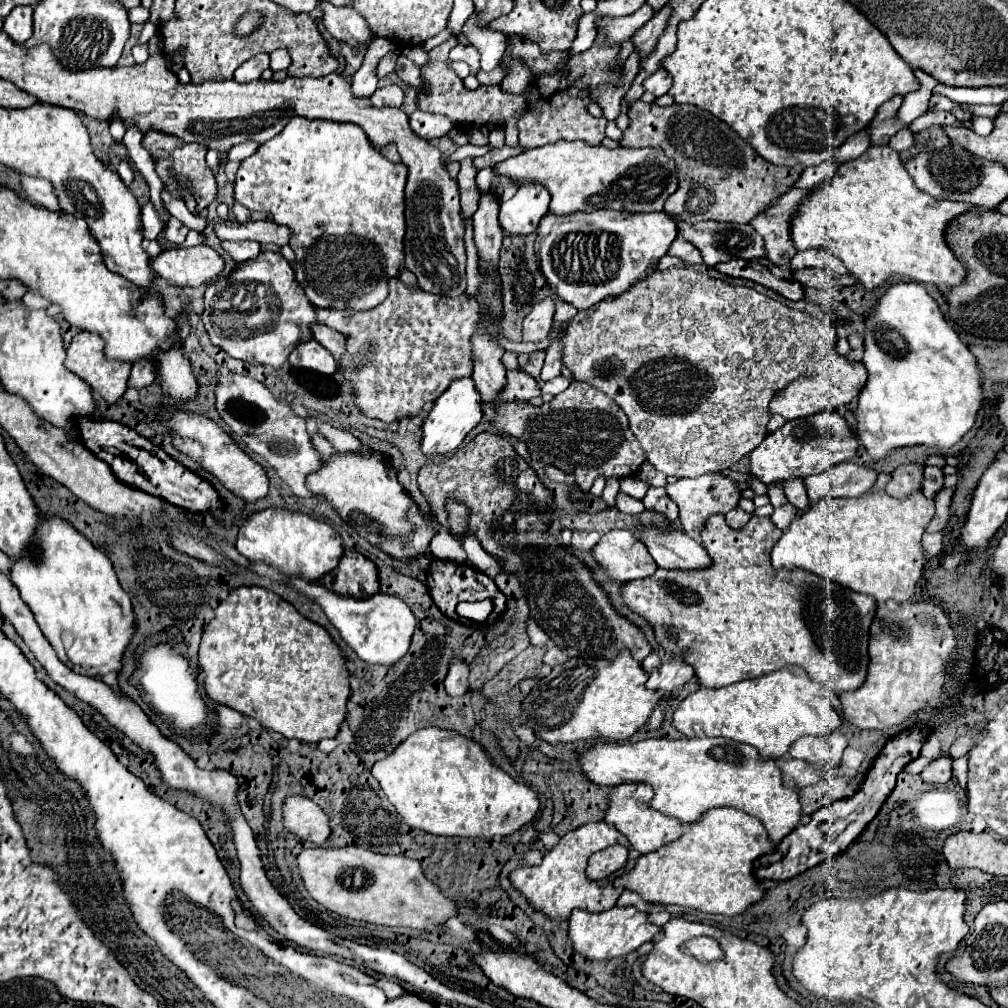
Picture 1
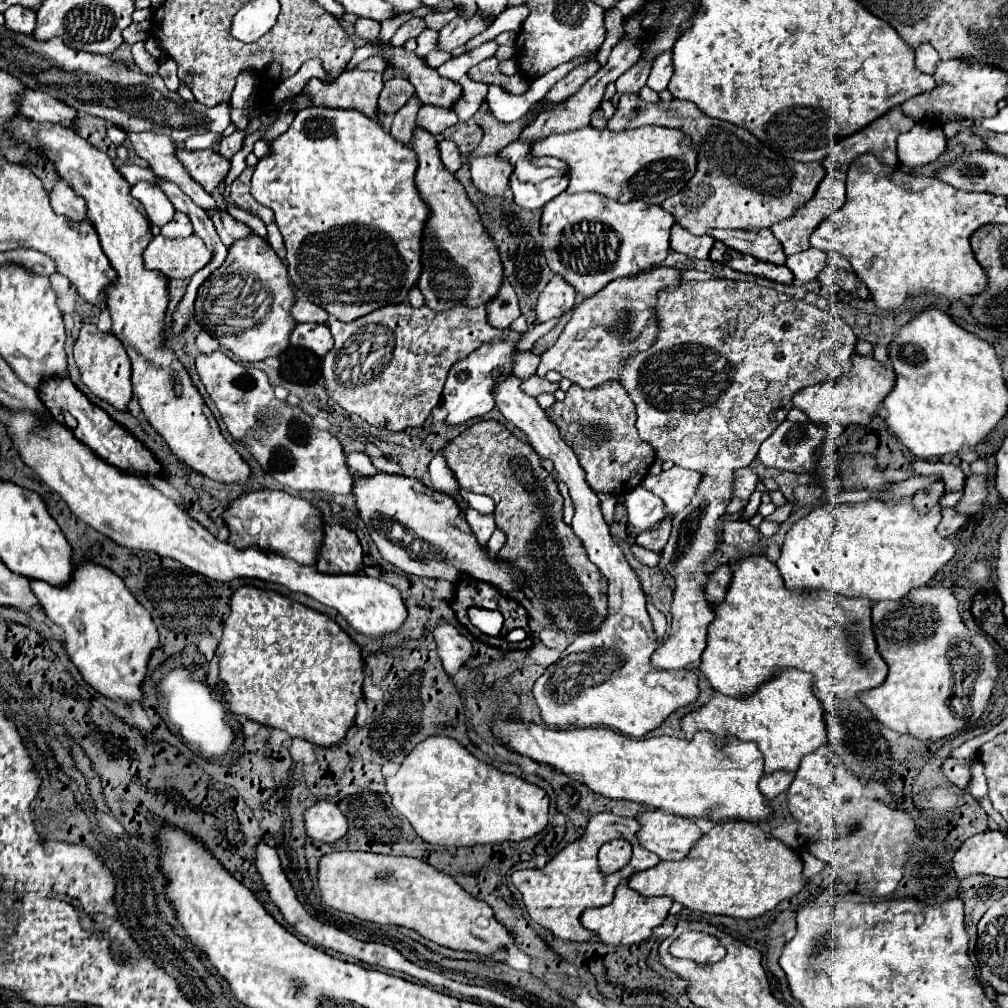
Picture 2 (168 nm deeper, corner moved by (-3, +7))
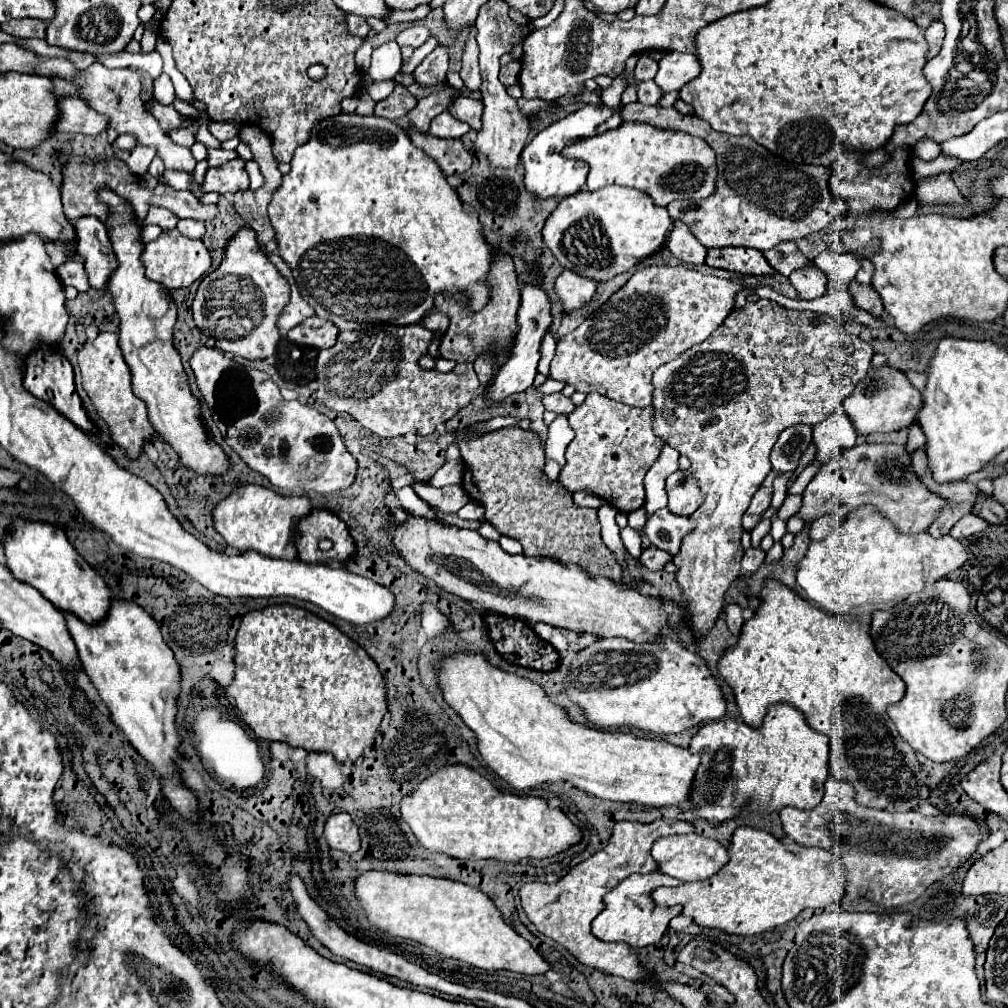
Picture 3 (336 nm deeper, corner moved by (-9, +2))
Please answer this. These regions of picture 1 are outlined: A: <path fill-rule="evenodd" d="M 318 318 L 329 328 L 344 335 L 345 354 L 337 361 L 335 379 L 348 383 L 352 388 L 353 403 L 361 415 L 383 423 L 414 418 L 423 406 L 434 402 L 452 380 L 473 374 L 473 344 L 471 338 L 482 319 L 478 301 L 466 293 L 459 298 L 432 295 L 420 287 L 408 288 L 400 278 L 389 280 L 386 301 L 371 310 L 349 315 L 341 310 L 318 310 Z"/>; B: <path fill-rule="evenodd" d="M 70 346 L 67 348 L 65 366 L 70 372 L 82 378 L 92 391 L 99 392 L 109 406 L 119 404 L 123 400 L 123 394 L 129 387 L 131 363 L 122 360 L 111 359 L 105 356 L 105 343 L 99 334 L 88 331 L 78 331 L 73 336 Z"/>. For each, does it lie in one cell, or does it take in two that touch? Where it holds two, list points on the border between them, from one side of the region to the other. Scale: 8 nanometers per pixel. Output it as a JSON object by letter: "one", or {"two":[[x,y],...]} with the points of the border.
{"A":"one","B":"one"}

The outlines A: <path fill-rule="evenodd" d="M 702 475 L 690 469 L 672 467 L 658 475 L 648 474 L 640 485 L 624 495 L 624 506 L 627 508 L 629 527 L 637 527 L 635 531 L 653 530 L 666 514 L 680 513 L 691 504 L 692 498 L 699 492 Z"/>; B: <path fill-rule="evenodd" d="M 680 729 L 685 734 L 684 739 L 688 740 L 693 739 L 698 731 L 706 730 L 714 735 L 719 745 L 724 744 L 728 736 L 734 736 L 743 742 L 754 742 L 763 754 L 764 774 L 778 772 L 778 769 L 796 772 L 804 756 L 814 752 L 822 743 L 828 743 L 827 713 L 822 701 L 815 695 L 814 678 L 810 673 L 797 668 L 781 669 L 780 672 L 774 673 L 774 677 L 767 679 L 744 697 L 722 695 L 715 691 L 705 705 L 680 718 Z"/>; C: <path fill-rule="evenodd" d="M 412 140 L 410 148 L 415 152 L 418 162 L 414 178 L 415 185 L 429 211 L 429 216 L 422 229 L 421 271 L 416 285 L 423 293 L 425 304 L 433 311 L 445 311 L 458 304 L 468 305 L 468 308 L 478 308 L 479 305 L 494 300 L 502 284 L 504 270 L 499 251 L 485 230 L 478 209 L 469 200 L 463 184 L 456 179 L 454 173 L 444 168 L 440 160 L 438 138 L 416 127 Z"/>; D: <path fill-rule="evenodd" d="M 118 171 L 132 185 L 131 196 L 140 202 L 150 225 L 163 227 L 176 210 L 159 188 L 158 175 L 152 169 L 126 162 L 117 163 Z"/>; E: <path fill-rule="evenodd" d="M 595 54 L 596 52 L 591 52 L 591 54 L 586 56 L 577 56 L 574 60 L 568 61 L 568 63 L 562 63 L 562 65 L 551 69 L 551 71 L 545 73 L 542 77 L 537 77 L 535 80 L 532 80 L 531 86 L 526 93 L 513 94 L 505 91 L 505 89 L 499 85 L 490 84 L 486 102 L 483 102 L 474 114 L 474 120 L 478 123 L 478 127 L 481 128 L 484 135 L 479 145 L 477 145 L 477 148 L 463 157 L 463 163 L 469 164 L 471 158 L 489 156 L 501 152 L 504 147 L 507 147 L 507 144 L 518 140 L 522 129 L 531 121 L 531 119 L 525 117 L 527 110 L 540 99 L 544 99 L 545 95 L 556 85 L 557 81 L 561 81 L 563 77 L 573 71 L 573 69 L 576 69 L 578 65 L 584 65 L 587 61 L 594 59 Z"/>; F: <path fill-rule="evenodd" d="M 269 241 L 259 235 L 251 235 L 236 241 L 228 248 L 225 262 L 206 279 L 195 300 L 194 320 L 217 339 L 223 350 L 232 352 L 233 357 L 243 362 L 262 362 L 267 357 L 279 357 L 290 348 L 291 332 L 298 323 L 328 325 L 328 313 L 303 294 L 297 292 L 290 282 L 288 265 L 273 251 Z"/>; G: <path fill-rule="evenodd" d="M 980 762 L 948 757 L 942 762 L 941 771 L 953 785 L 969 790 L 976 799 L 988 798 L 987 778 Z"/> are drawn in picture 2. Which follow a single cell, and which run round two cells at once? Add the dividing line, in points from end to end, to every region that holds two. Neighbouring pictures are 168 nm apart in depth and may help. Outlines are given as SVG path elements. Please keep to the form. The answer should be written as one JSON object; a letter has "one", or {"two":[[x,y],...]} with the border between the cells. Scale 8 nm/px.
{"A":{"two":[[640,483],[664,504],[664,509],[667,512]]},"B":"one","C":"one","D":{"two":[[132,185],[138,180],[147,180],[158,187]]},"E":{"two":[[486,101],[490,111],[503,122],[510,122],[524,117]]},"F":{"two":[[297,292],[290,308],[290,315],[298,322]]},"G":{"two":[[972,762],[969,766],[971,776],[966,789]]}}

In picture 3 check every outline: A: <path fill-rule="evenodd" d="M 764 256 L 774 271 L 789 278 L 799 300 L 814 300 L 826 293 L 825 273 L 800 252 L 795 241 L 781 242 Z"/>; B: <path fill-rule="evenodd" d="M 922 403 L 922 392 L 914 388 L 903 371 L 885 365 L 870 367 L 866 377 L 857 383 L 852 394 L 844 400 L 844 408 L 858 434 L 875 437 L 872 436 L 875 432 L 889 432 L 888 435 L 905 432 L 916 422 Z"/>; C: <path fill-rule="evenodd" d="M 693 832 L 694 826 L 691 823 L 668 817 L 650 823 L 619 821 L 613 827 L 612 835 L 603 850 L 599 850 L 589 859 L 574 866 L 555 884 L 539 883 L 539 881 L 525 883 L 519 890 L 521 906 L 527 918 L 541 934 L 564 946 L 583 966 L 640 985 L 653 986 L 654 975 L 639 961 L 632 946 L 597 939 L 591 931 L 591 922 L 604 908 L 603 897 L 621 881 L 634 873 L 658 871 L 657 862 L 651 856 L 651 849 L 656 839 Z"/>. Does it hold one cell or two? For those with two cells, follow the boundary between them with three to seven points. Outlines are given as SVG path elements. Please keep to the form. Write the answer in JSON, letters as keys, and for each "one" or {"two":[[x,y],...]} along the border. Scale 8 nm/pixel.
{"A":{"two":[[814,266],[810,265],[795,269],[787,276]]},"B":"one","C":"one"}

